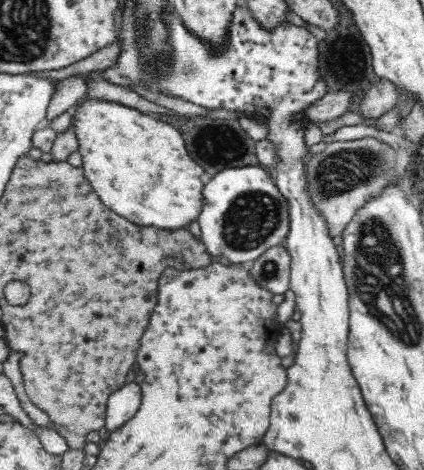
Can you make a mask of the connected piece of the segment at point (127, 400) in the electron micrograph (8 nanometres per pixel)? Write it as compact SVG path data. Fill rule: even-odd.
M134 381L117 389L107 403L106 428L113 431L137 413L142 401L141 385Z

